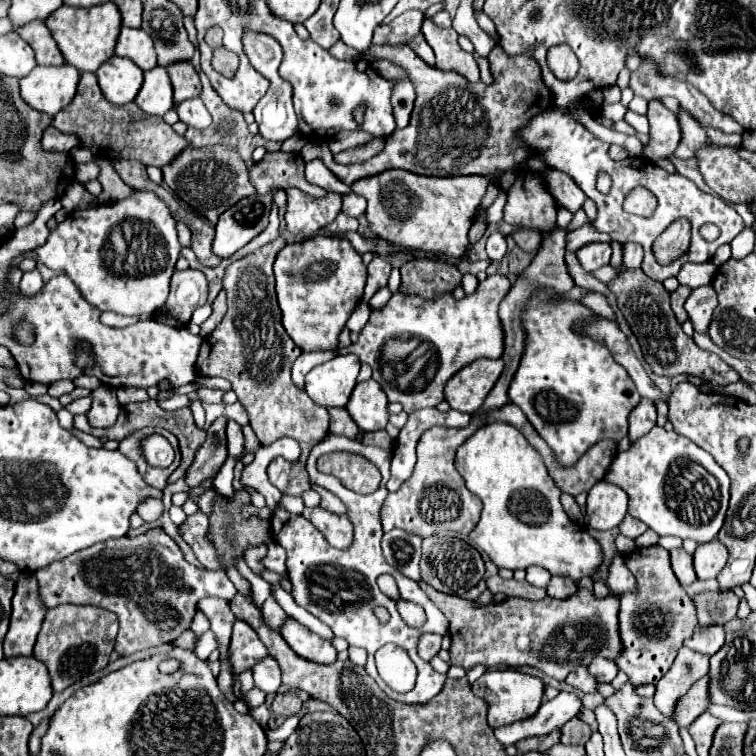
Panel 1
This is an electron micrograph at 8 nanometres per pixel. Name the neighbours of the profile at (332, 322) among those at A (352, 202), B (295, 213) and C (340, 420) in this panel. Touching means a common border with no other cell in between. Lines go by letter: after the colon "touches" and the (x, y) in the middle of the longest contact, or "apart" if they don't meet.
A: apart
B: touches (313, 235)
C: apart

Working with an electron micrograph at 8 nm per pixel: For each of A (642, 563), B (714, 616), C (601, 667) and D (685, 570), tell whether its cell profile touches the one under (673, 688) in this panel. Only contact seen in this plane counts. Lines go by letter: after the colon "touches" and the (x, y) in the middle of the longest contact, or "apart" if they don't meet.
A: touches (670, 666)
B: apart
C: apart
D: apart

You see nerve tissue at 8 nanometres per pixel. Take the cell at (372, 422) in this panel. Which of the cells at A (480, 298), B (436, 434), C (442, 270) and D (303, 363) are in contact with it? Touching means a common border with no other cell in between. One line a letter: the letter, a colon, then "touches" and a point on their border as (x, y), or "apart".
A: touches (381, 388)
B: apart
C: apart
D: apart

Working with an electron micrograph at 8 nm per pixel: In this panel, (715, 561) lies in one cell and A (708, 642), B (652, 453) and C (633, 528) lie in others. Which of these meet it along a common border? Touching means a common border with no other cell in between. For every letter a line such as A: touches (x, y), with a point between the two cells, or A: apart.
A: apart
B: touches (707, 542)
C: apart

